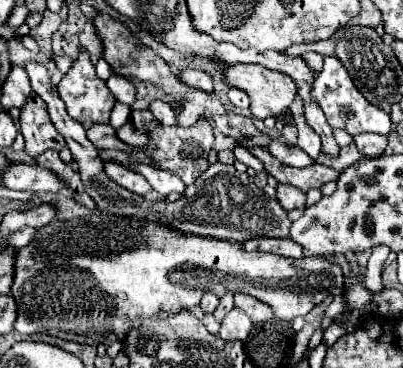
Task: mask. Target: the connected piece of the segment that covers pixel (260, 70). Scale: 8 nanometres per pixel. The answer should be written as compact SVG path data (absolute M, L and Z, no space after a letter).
M235 64L235 66L229 66L225 70L225 76L227 76L231 86L241 88L241 90L245 90L249 94L249 98L251 98L251 114L255 118L259 118L259 120L265 120L269 116L279 120L281 116L285 116L289 112L291 104L297 98L297 84L289 74L269 70L269 68L259 66L259 64Z

